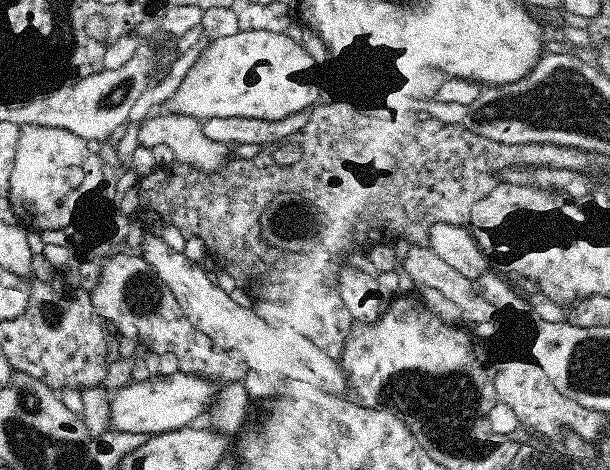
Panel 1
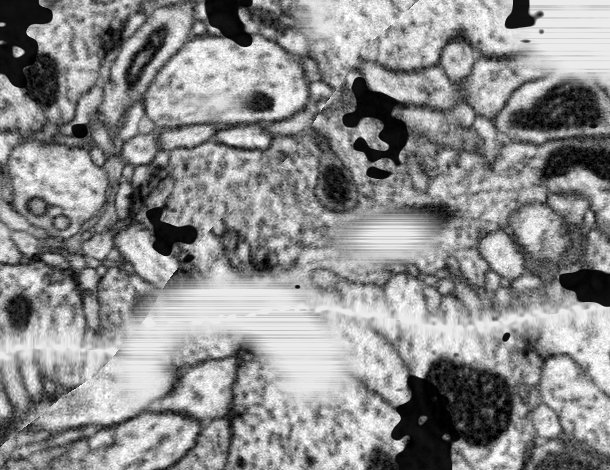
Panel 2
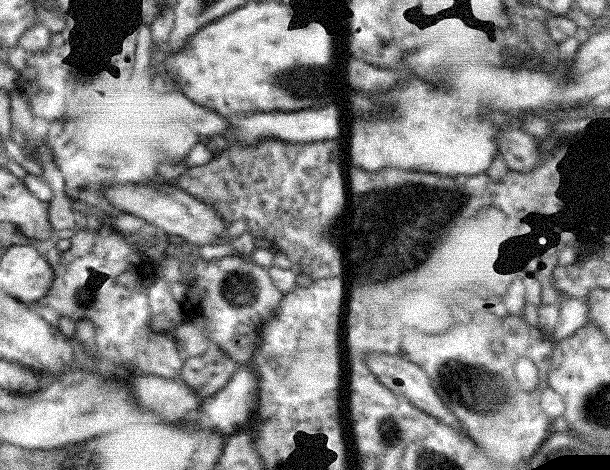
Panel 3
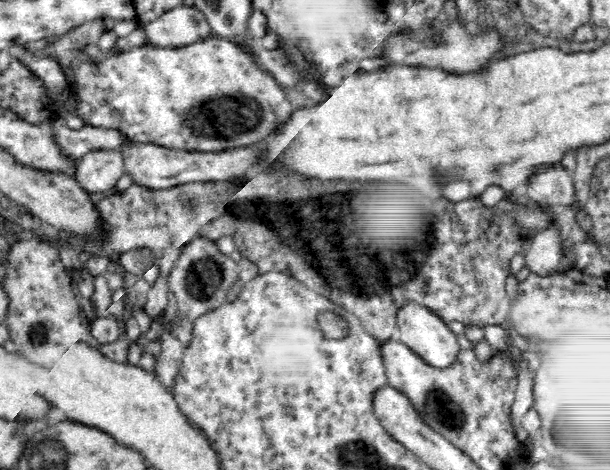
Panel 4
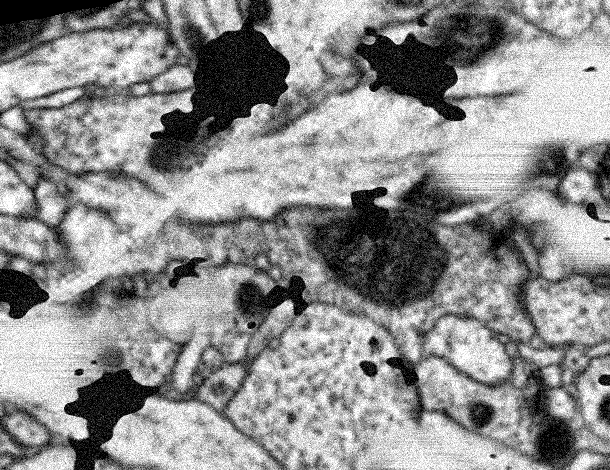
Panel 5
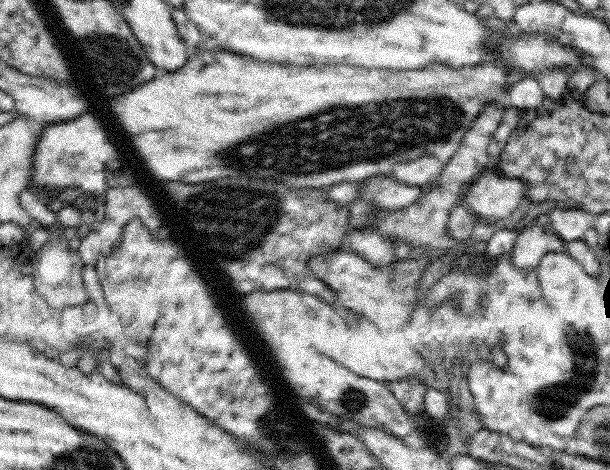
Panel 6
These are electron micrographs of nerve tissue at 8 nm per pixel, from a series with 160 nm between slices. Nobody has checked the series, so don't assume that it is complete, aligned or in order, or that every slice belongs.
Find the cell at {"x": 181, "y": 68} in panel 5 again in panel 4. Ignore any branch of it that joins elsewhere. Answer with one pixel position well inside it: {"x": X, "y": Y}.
{"x": 183, "y": 26}

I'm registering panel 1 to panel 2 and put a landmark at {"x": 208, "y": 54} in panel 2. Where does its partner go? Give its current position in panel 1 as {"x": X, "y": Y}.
{"x": 214, "y": 51}

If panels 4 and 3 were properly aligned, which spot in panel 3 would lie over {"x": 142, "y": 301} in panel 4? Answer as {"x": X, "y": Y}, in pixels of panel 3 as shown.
{"x": 179, "y": 303}

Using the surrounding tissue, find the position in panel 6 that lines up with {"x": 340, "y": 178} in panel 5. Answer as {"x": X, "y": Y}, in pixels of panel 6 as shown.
{"x": 204, "y": 139}

